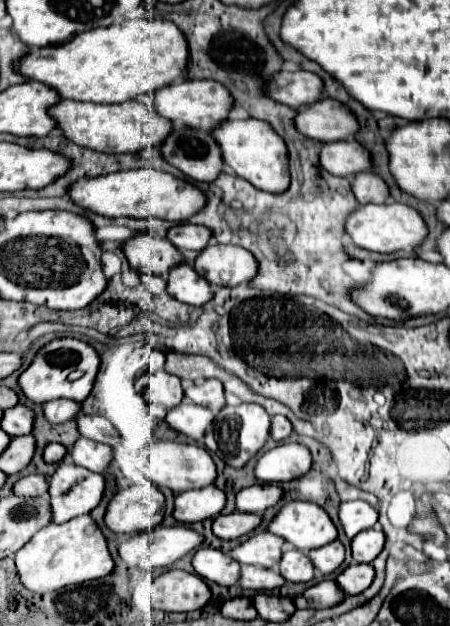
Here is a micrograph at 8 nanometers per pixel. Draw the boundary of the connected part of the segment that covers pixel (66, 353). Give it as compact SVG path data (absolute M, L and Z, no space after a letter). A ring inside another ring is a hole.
M63 337L63 339L55 339L49 345L41 347L39 353L35 355L33 363L21 373L19 377L19 385L21 391L37 405L53 401L53 399L73 399L73 401L85 401L95 385L97 379L97 371L99 371L99 355L95 353L95 349L91 349L91 345L79 341L79 339L71 339L71 337ZM73 371L85 371L85 375L77 381L69 381L69 375Z

